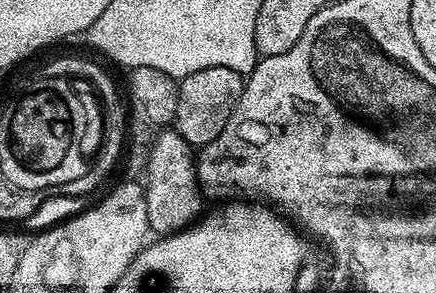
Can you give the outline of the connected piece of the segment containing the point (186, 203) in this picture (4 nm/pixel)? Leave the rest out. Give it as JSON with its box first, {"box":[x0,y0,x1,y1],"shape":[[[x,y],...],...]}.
{"box":[144,130,204,237],"shape":[[[161,130],[155,136],[148,155],[144,180],[147,223],[153,234],[163,237],[182,231],[199,220],[204,211],[204,194],[197,181],[193,148],[176,130]]]}

